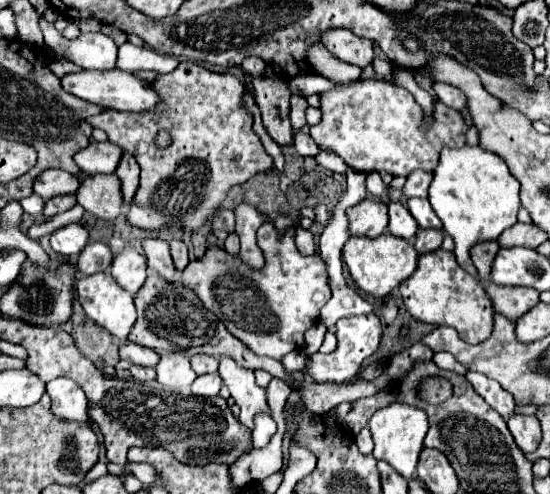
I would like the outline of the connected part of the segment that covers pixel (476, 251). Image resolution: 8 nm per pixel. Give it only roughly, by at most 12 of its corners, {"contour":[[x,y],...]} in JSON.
{"contour":[[495,240],[471,248],[481,282],[489,282],[491,262],[499,250]]}

